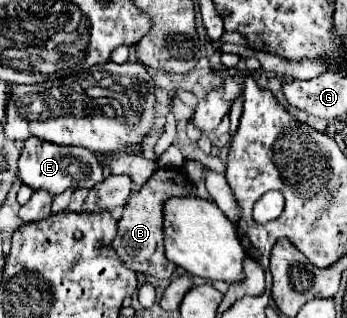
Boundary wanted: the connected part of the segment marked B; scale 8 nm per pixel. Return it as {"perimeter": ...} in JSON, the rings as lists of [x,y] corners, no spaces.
{"perimeter":[[[161,168],[141,186],[141,190],[129,196],[123,208],[123,216],[119,220],[117,238],[113,240],[113,248],[121,254],[121,260],[125,262],[125,266],[129,266],[135,272],[155,276],[159,280],[171,278],[175,264],[167,260],[165,248],[163,248],[163,220],[165,220],[163,208],[165,208],[165,200],[179,198],[179,196],[191,196],[191,194],[195,194],[195,186],[193,182],[187,180],[187,176],[181,170]]]}

